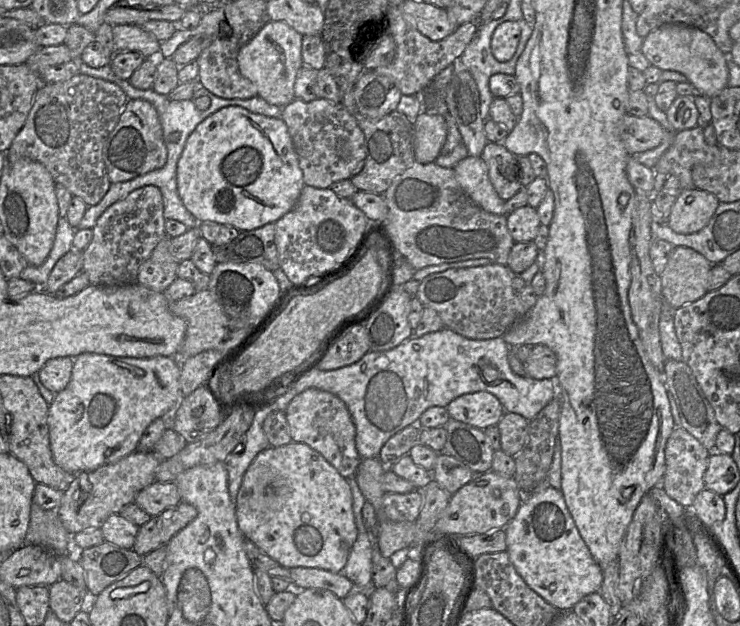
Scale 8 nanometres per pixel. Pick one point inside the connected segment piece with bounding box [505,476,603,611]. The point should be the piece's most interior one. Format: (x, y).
(544, 545)

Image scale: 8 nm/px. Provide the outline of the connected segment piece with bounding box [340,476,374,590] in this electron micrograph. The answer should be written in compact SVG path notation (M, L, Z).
M355 476L346 478L352 491L352 508L355 516L355 523L358 535L353 544L348 560L341 570L355 586L356 590L370 589L372 585L372 554L373 538L366 529L362 517L362 508L365 497L360 491Z

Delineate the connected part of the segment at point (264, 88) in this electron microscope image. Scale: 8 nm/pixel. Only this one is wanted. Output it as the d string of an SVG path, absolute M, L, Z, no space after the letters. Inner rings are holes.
M268 21L240 50L239 71L257 89L257 96L267 103L284 107L295 99L294 83L302 61L302 35L283 21Z

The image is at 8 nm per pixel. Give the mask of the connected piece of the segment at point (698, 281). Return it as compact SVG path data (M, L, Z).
M676 246L660 275L662 297L673 309L694 302L708 292L712 264L692 248Z

